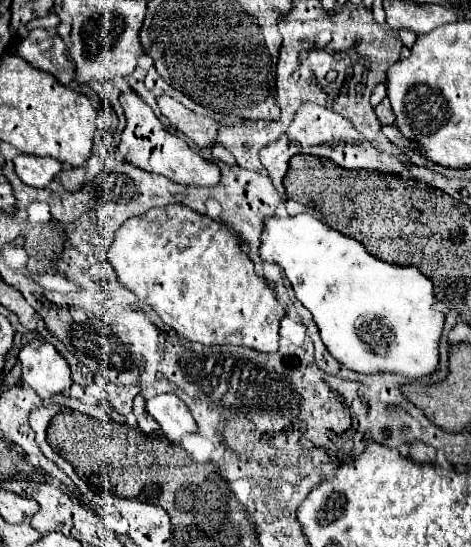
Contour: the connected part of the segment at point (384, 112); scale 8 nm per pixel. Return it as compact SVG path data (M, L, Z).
M387 97L375 107L375 115L379 117L381 125L395 125L395 113L393 113L391 103L387 101Z

